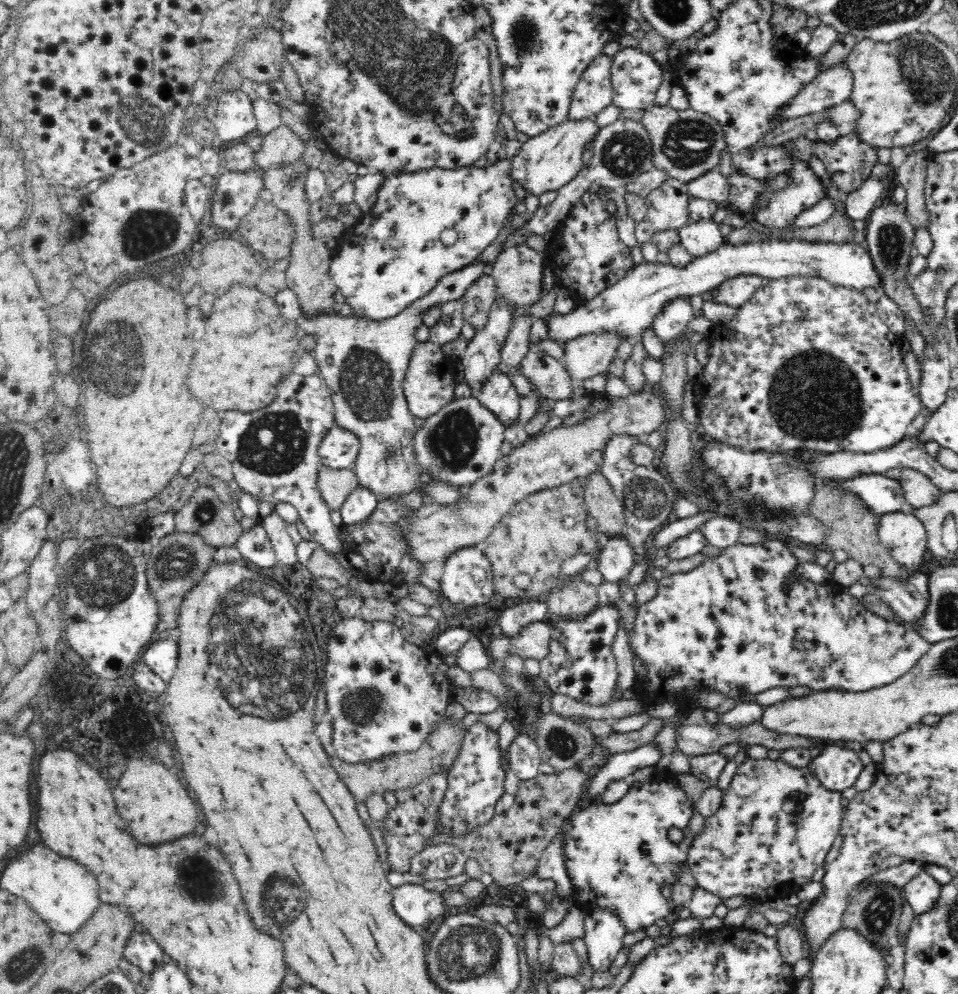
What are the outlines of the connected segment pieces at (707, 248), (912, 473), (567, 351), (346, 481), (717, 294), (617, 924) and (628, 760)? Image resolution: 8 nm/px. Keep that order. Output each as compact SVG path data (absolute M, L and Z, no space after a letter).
M713 220L690 222L679 230L680 242L688 254L693 257L704 256L714 252L725 244L718 223Z
M902 469L899 483L905 496L906 505L913 508L919 509L934 504L940 498L941 490L938 490L938 487L918 470Z
M596 332L596 334L584 334L574 340L568 340L563 343L564 355L562 361L566 372L572 380L588 380L598 374L608 374L610 363L617 357L618 345L624 341L624 338L618 338L611 332Z
M320 462L318 468L318 488L321 499L329 506L329 509L338 510L346 497L354 488L361 484L354 470L334 469L325 466Z
M742 274L725 280L711 291L711 300L716 304L726 304L739 308L763 286L764 278L757 275Z
M608 908L589 912L585 919L585 936L583 937L588 947L589 963L594 971L608 971L614 958L623 948L623 938L627 934L626 927L622 925L620 916Z
M653 741L631 751L618 752L609 757L609 761L589 779L583 800L596 802L600 794L604 794L608 784L614 780L622 780L636 770L655 765L658 762L659 748Z

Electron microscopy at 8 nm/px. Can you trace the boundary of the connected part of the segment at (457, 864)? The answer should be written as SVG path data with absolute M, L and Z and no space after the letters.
M430 845L412 857L409 873L424 880L454 878L463 874L466 860L467 856L454 845Z

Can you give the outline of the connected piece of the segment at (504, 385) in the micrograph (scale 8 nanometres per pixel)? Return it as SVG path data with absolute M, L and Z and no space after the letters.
M494 370L480 388L477 400L503 424L516 421L520 415L520 397L506 373Z

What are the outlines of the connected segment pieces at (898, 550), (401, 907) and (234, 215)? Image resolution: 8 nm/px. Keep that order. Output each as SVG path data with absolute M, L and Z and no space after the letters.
M889 512L878 516L878 537L888 554L906 569L914 571L929 560L927 532L911 512Z
M402 884L394 888L393 908L404 923L415 929L442 919L451 910L442 893L431 892L418 884Z
M255 166L246 172L226 170L218 177L212 194L212 224L224 230L237 230L239 222L256 204L256 199L266 194L265 172Z

